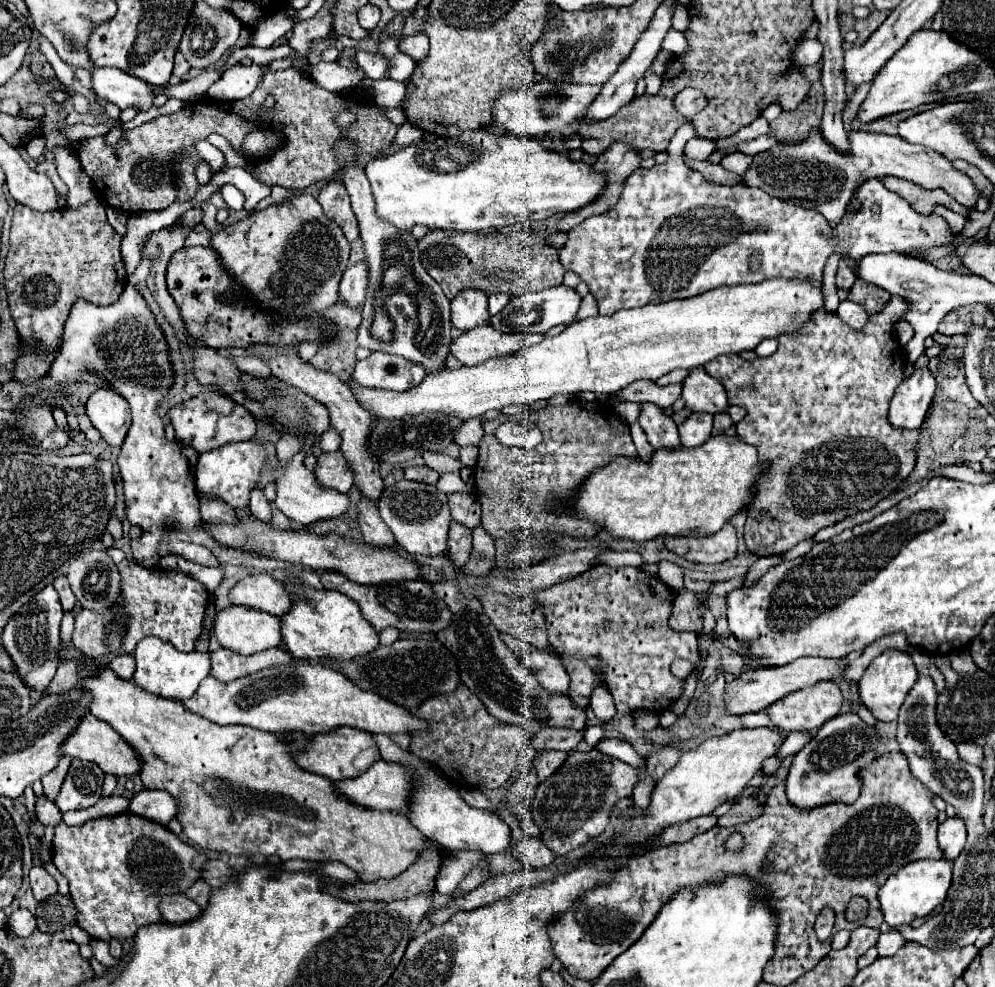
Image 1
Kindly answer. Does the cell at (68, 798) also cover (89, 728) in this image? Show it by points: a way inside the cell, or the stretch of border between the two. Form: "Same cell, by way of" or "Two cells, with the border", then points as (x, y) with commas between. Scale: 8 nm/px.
Two cells, with the border (72, 759), (79, 759), (82, 762), (96, 764), (104, 772), (104, 775)

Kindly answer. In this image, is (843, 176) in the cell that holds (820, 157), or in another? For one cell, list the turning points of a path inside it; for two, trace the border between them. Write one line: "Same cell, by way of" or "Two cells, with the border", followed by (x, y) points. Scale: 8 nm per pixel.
Same cell, by way of (825, 158)

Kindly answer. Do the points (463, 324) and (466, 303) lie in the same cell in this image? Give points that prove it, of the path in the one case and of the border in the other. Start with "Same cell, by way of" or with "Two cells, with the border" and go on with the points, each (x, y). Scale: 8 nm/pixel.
Same cell, by way of (465, 314)

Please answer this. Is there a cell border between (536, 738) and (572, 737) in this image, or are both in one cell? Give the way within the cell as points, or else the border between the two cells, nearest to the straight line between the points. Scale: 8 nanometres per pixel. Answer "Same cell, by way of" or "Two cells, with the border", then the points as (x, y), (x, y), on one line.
Same cell, by way of (571, 734)

